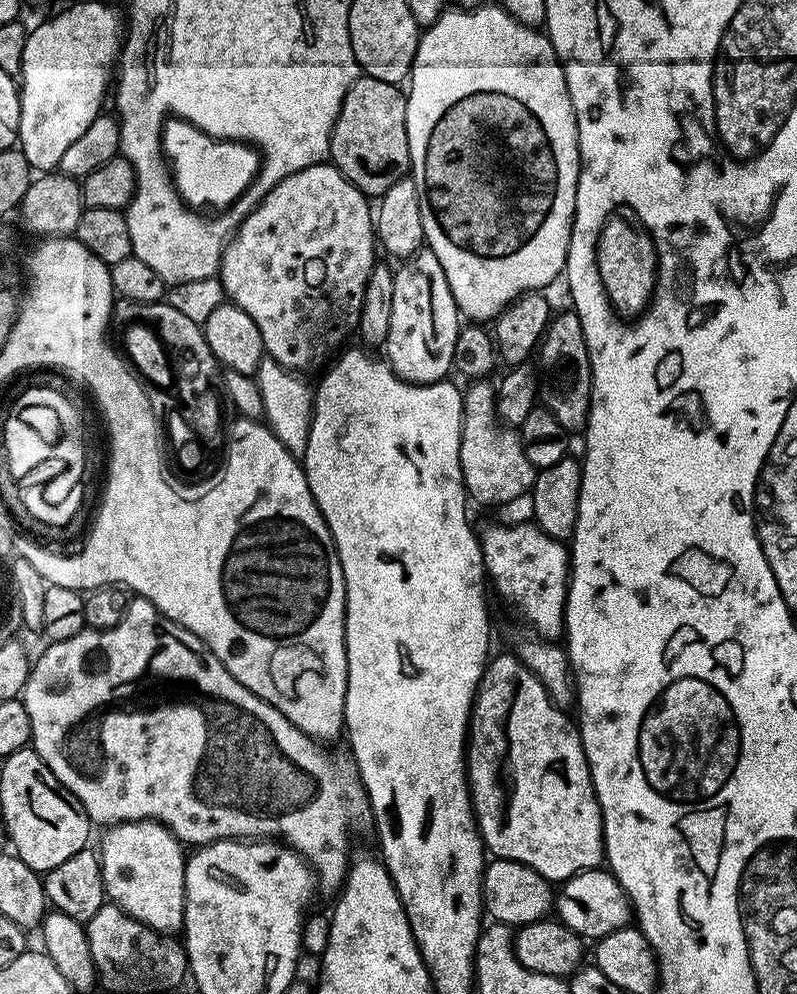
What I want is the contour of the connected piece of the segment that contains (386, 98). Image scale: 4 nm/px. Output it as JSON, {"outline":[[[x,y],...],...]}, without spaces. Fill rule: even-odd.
{"outline":[[[363,74],[346,90],[330,138],[331,163],[358,191],[369,198],[380,198],[400,179],[409,175],[410,146],[406,138],[408,97],[397,85]]]}

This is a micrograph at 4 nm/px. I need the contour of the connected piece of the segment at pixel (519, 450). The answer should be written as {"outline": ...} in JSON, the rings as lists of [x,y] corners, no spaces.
{"outline":[[[484,378],[463,389],[464,417],[460,431],[460,469],[464,490],[480,504],[499,506],[532,491],[537,469],[526,458],[526,450],[515,427],[500,423],[496,418],[496,390]]]}

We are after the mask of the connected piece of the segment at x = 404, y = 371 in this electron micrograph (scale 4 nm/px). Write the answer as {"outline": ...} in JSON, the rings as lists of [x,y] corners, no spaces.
{"outline":[[[419,250],[399,266],[401,268],[395,269],[394,303],[390,305],[390,334],[383,342],[382,352],[385,352],[383,355],[392,371],[397,372],[406,382],[433,384],[445,379],[453,371],[454,342],[458,342],[462,313],[454,302],[454,294],[450,294],[450,282],[446,282],[442,262],[438,262],[438,258],[432,252]]]}

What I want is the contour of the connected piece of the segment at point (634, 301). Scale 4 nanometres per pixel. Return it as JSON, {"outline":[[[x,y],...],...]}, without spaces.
{"outline":[[[616,200],[616,204],[604,212],[604,220],[600,220],[600,232],[596,232],[596,240],[592,240],[592,256],[596,256],[596,268],[600,268],[600,292],[604,292],[604,300],[608,300],[608,312],[612,312],[612,316],[616,316],[624,328],[632,328],[635,320],[652,312],[652,304],[656,304],[656,292],[660,292],[660,283],[656,279],[660,276],[660,268],[664,268],[664,264],[660,264],[660,244],[656,244],[656,232],[652,232],[652,224],[640,216],[640,208],[636,208],[636,204],[628,204],[628,200]]]}

